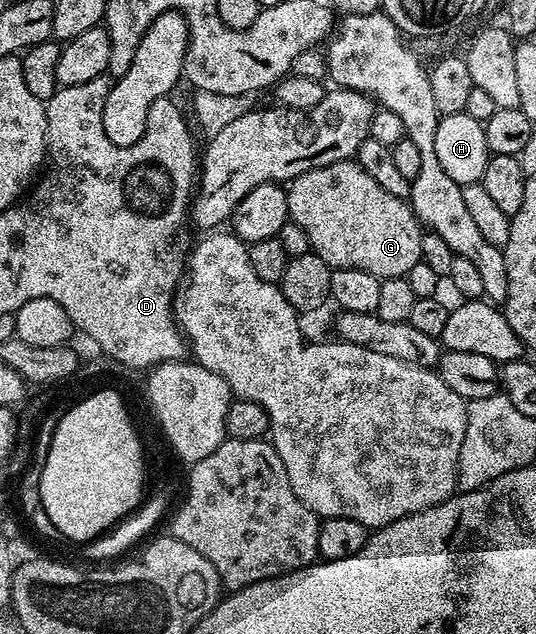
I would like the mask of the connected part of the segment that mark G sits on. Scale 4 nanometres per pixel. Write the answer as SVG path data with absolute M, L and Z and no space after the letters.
M354 160L332 163L302 172L286 186L288 217L306 232L312 245L311 253L317 254L335 269L362 268L380 279L402 278L421 265L421 223L412 212L411 205L398 196L390 196Z

